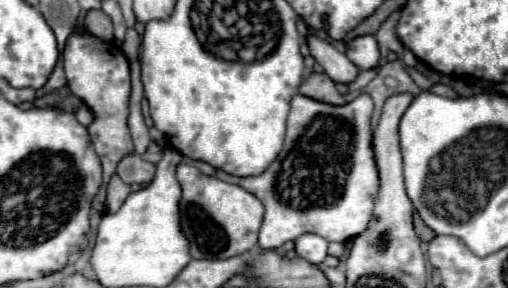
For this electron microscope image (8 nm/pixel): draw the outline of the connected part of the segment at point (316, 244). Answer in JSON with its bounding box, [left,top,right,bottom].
[294,233,328,265]

